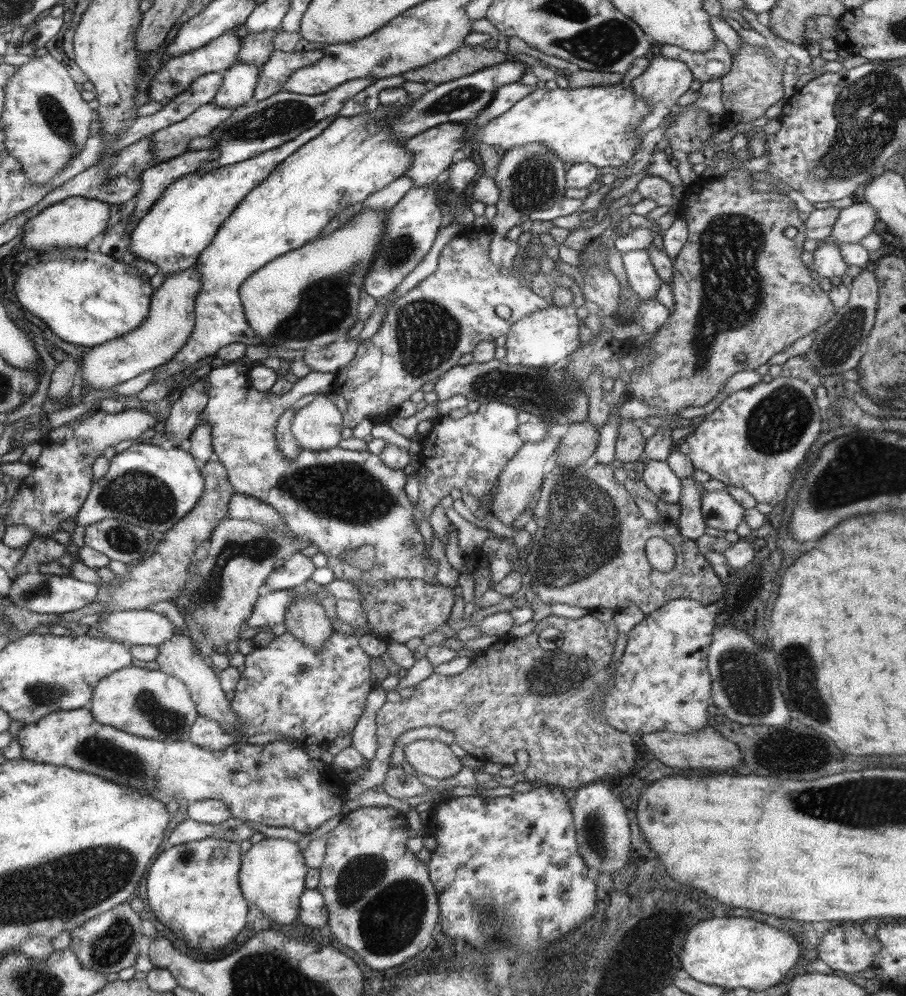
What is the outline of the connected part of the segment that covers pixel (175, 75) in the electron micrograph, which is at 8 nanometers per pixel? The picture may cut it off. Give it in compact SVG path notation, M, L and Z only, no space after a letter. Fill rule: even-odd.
M224 33L198 50L168 59L163 64L163 67L155 74L155 77L149 82L151 102L163 102L164 99L174 98L182 94L191 86L191 82L199 76L222 72L222 70L225 71L237 61L240 49L241 38L236 36L236 34Z

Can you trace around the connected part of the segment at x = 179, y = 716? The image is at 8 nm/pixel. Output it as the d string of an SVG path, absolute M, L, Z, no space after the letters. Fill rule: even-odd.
M128 667L112 673L98 682L88 709L91 714L106 726L143 738L164 738L162 741L189 740L191 727L198 717L198 707L191 698L186 684L174 675L160 670Z

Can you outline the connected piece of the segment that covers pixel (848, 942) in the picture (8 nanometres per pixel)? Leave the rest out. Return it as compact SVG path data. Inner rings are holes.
M852 923L827 925L820 944L818 958L834 971L857 973L865 971L881 951L880 941L866 935Z

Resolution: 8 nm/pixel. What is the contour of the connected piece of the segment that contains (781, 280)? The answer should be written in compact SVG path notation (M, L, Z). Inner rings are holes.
M732 167L732 169L729 169L725 174L716 177L714 180L710 180L710 182L704 182L704 184L702 184L702 188L699 188L698 190L695 190L694 182L692 181L688 184L687 190L686 192L684 192L683 198L679 199L679 205L675 210L677 210L681 217L686 220L686 224L688 224L689 237L686 244L684 244L684 247L681 249L681 252L678 254L678 256L676 256L676 259L673 260L674 274L672 277L673 281L671 282L671 287L676 303L674 305L674 309L669 312L668 323L660 328L659 332L652 339L648 340L645 344L642 345L643 349L649 354L649 357L651 358L651 360L649 360L649 364L641 364L640 362L636 361L635 370L628 371L628 374L625 378L626 388L629 390L630 397L639 398L641 401L645 402L645 405L650 405L651 407L660 407L661 409L667 410L669 413L675 415L678 415L678 412L684 410L687 406L704 406L705 404L708 404L708 402L710 402L710 400L712 400L717 394L720 394L720 391L724 388L724 386L726 386L728 379L733 374L736 374L740 371L754 371L756 368L758 368L758 366L766 364L766 362L768 362L768 360L770 360L770 358L772 358L774 354L782 352L782 350L784 350L787 346L794 344L794 342L796 342L798 338L802 338L803 336L806 336L807 334L810 334L813 331L820 329L820 326L828 323L828 321L830 321L832 317L834 317L834 314L837 313L837 309L832 304L829 294L820 288L818 282L815 281L814 278L812 278L810 270L808 270L808 268L806 267L806 265L804 265L804 262L801 259L801 255L804 252L803 244L805 242L806 236L804 227L805 222L800 220L800 216L798 216L798 206L796 206L791 198L789 196L786 196L786 194L776 194L776 192L758 192L758 190L754 190L754 188L750 186L750 183L752 183L752 181L752 175L750 171L739 167ZM789 226L794 227L796 228L796 230L798 230L798 233L794 238L788 238L784 235L784 230L787 229ZM741 352L744 352L744 354L748 354L746 361L736 361L736 355L740 354Z

